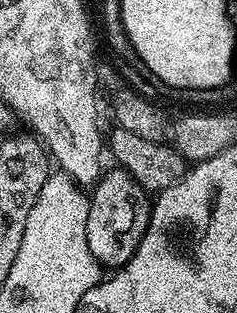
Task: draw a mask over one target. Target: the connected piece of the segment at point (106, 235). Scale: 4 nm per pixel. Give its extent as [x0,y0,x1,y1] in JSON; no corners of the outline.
[86,168,152,271]

